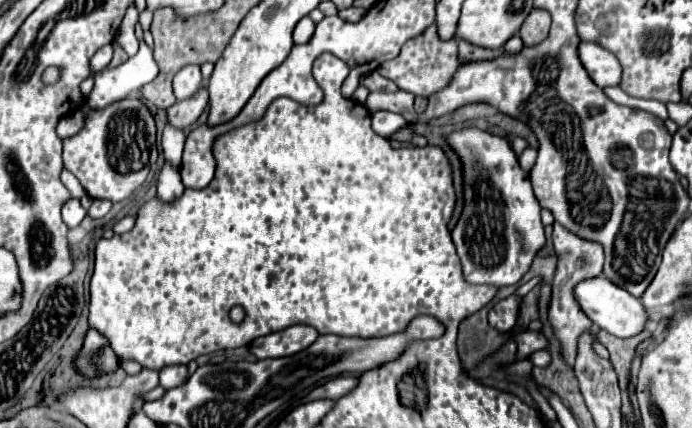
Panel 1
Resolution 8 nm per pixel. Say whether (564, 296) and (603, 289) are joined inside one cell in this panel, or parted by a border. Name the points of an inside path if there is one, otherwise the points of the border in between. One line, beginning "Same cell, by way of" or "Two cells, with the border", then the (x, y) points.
Two cells, with the border (593, 324), (586, 313), (584, 313), (582, 306), (578, 303), (574, 289), (586, 279), (603, 276)

